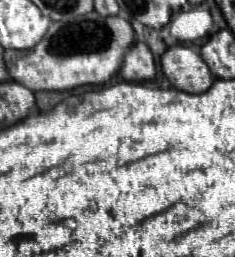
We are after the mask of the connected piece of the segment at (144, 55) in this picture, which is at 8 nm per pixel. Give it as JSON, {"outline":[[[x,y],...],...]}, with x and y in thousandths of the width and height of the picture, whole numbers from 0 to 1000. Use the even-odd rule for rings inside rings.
{"outline":[[[579,160],[528,214],[511,292],[536,315],[630,315],[664,292],[655,222],[613,160]]]}

